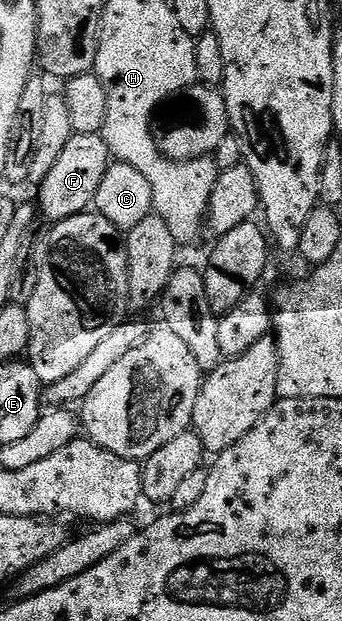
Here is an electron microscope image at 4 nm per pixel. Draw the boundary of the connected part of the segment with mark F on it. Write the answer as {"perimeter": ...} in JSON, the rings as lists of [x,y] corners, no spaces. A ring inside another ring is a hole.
{"perimeter":[[[75,133],[69,140],[69,144],[65,144],[61,156],[57,156],[57,164],[53,164],[53,168],[49,168],[49,176],[45,176],[45,180],[38,183],[38,213],[42,217],[44,214],[49,220],[48,223],[51,224],[63,222],[66,218],[84,213],[94,203],[97,188],[101,188],[101,180],[112,161],[102,133]]]}

